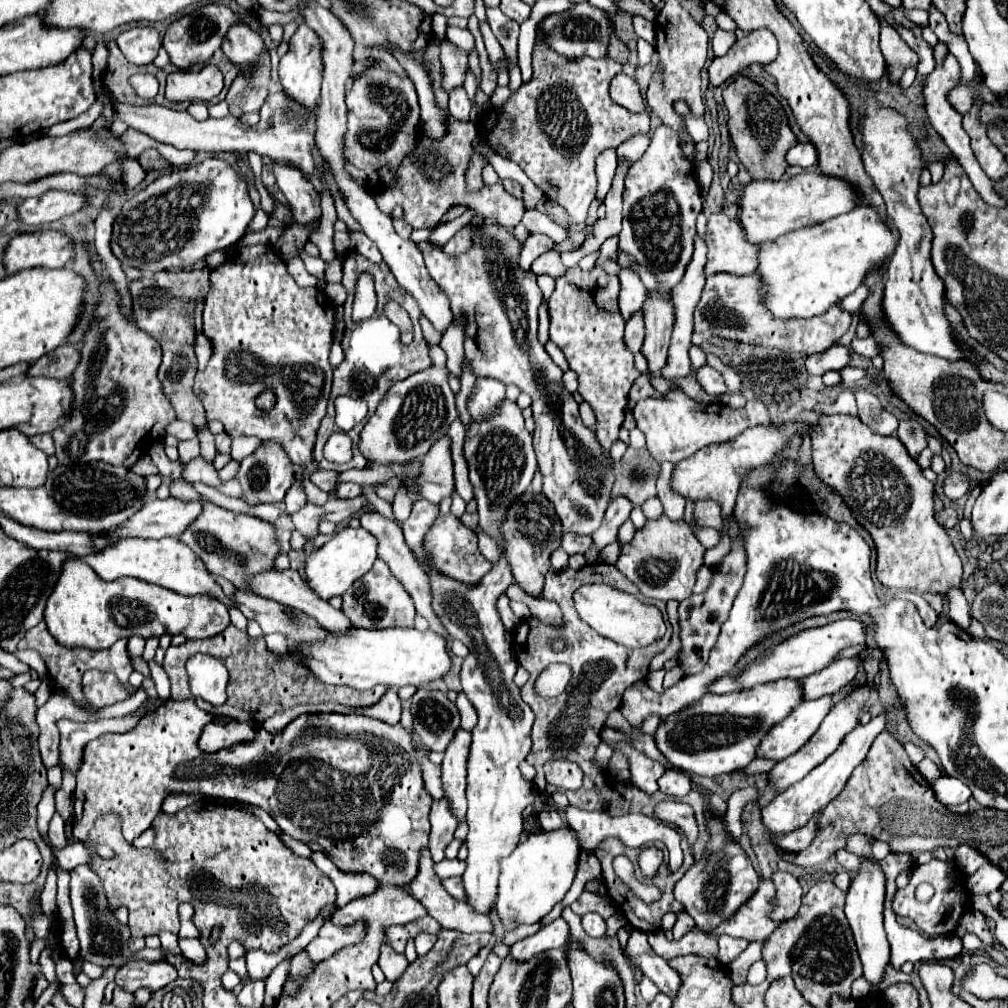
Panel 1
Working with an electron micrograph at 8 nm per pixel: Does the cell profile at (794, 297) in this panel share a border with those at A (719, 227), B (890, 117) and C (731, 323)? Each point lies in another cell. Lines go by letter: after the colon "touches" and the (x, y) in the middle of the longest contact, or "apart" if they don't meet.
A: touches (756, 259)
B: touches (896, 243)
C: touches (778, 317)

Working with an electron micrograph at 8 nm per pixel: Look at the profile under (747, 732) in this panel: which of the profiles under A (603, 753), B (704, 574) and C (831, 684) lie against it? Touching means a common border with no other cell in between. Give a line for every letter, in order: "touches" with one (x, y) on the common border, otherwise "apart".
A: apart
B: apart
C: touches (801, 690)

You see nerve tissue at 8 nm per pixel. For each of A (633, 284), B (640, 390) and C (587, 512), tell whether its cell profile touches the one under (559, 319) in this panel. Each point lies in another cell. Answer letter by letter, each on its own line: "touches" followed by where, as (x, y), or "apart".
A: touches (618, 298)
B: touches (632, 385)
C: touches (599, 443)

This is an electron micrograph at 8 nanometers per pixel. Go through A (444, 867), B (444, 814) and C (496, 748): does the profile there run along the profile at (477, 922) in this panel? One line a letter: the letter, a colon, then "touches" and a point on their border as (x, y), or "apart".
A: touches (435, 872)
B: touches (430, 855)
C: touches (473, 910)

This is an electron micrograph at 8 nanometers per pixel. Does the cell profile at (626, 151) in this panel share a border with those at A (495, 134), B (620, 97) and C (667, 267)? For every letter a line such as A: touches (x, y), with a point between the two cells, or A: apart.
A: touches (630, 137)
B: apart
C: touches (642, 153)

